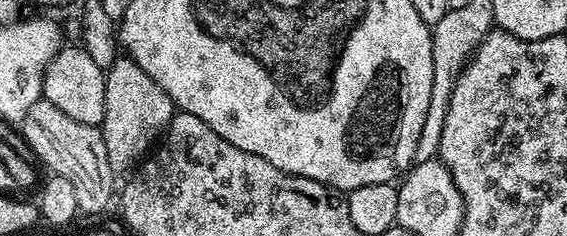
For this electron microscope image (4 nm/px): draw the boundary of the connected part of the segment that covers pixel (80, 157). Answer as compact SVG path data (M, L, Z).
M41 97L30 105L22 120L22 130L26 141L30 141L30 152L41 164L45 163L53 175L61 173L114 173L107 157L106 141L100 127L82 125L74 121L55 105L50 105Z

